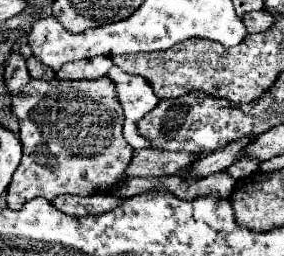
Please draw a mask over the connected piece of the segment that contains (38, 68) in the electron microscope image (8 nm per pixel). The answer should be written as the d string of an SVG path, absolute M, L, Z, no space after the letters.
M29 57L27 59L27 69L29 69L29 75L35 77L35 79L45 79L45 81L55 79L55 71L51 67L43 65L41 61L37 61L35 57Z

